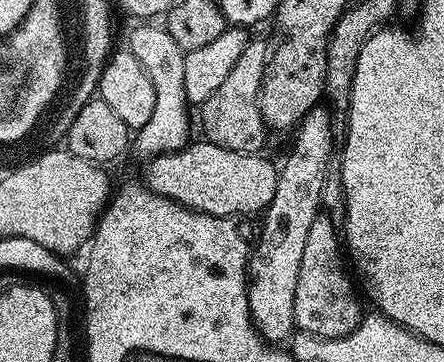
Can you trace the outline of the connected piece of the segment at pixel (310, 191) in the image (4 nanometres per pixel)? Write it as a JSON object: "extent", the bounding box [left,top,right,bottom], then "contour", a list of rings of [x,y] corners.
{"extent":[247,107,331,343],"contour":[[[323,107],[311,109],[294,130],[295,142],[287,153],[287,162],[278,166],[271,201],[261,214],[263,226],[259,242],[249,253],[247,303],[253,303],[251,315],[257,315],[261,325],[260,337],[267,343],[283,343],[295,329],[293,295],[297,285],[297,271],[301,265],[301,251],[313,219],[320,216],[319,192],[323,189],[323,172],[331,157],[331,117]]]}

